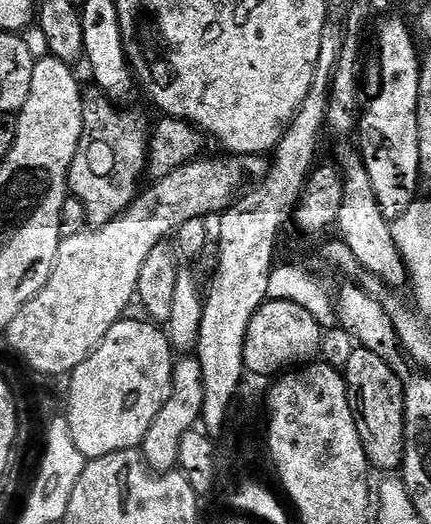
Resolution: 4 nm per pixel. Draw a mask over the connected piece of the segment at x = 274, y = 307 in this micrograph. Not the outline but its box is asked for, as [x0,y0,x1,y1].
[245,298,323,377]

